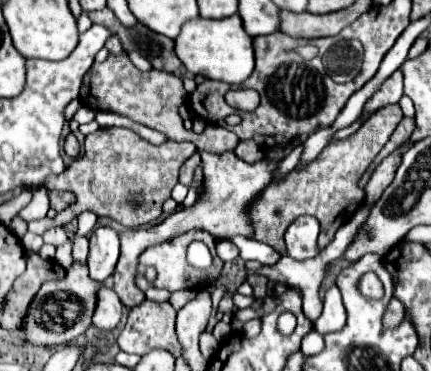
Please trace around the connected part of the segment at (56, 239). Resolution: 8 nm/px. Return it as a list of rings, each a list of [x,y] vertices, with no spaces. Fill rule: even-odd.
[[[50,228],[48,232],[44,232],[42,238],[44,238],[46,244],[52,244],[52,246],[60,246],[60,244],[64,244],[68,240],[64,228]]]

